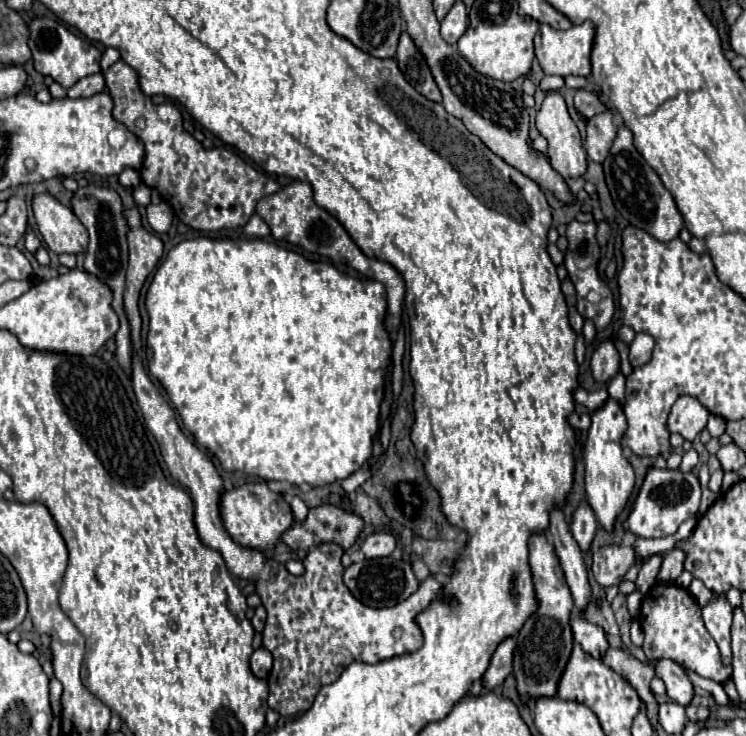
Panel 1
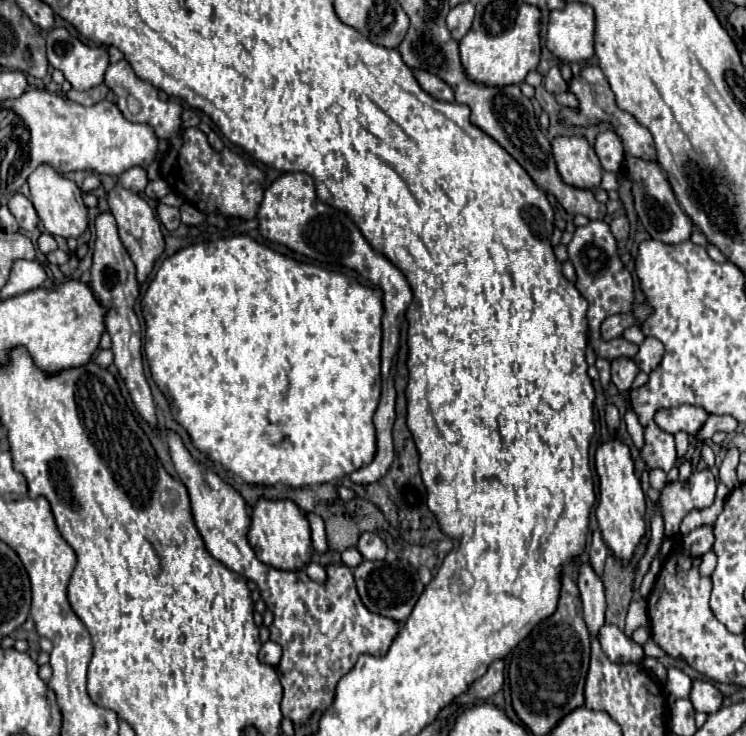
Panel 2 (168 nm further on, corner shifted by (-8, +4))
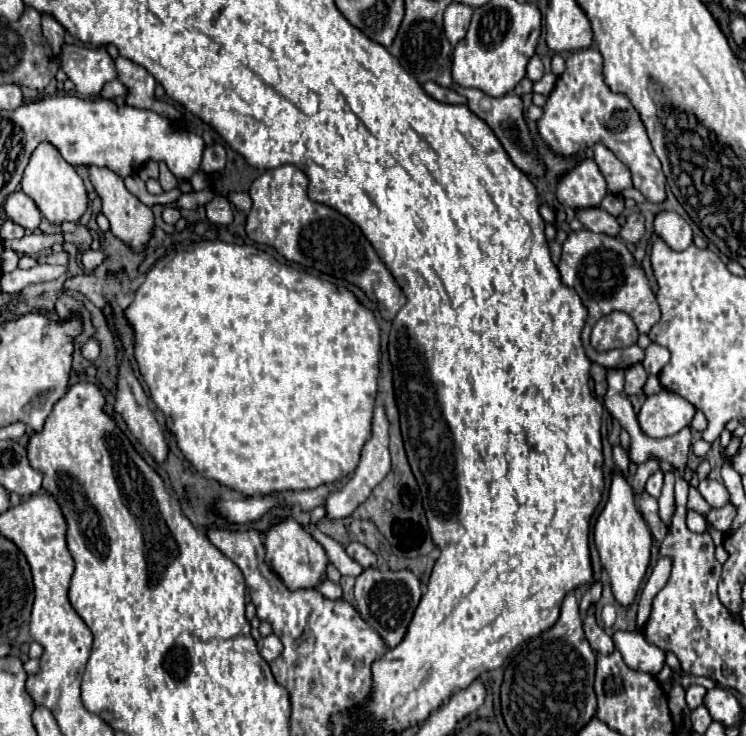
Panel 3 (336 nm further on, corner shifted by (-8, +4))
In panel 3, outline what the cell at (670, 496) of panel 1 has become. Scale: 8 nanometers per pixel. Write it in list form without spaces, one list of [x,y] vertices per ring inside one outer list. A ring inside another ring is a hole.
[[[708,478],[708,480],[702,480],[698,484],[698,490],[712,508],[720,508],[720,506],[730,502],[730,494],[728,494],[728,490],[722,482],[716,482],[716,480]]]

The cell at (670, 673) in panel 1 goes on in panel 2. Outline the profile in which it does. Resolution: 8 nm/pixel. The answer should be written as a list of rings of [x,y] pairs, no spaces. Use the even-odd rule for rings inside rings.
[[[692,680],[692,690],[690,690],[690,702],[694,710],[712,714],[722,706],[722,694],[706,680]]]

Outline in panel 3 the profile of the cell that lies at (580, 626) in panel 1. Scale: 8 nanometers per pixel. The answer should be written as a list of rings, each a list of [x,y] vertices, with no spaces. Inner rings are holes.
[[[616,632],[614,646],[620,650],[624,662],[640,672],[658,674],[666,662],[666,652],[650,644],[640,632]]]

